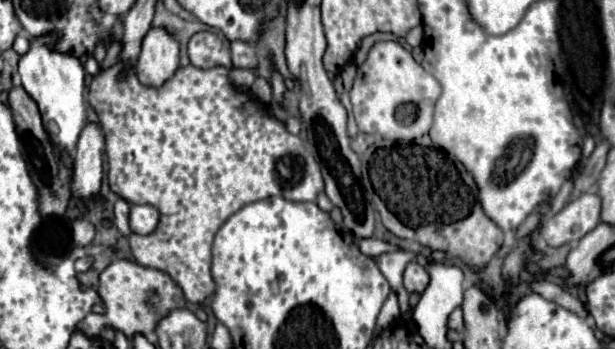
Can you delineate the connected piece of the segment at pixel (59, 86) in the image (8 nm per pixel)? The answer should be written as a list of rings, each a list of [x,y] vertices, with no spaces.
[[[46,35],[32,39],[32,47],[20,59],[20,79],[26,93],[36,101],[44,129],[50,139],[64,151],[72,153],[78,143],[78,135],[86,125],[86,105],[84,105],[84,67],[72,55],[62,55],[52,51],[56,35]]]

